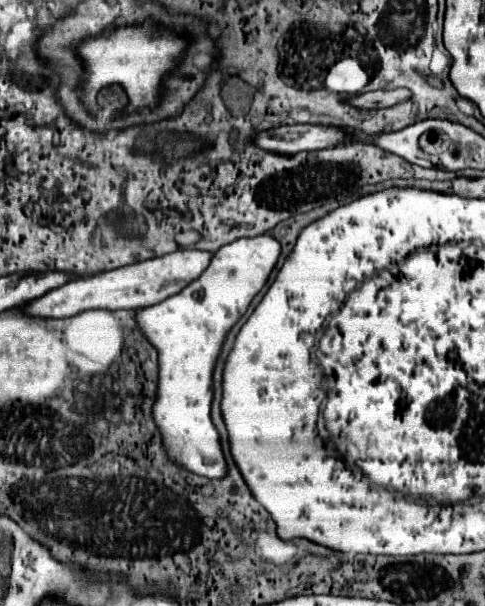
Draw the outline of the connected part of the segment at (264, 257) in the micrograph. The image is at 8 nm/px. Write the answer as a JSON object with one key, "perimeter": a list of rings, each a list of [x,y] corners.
{"perimeter":[[[272,235],[238,239],[220,247],[204,273],[180,293],[158,305],[138,309],[134,321],[150,345],[158,351],[158,391],[154,423],[162,435],[166,457],[180,469],[218,479],[226,475],[218,433],[210,421],[212,371],[228,329],[240,319],[254,295],[264,287],[280,255],[280,243]]]}

